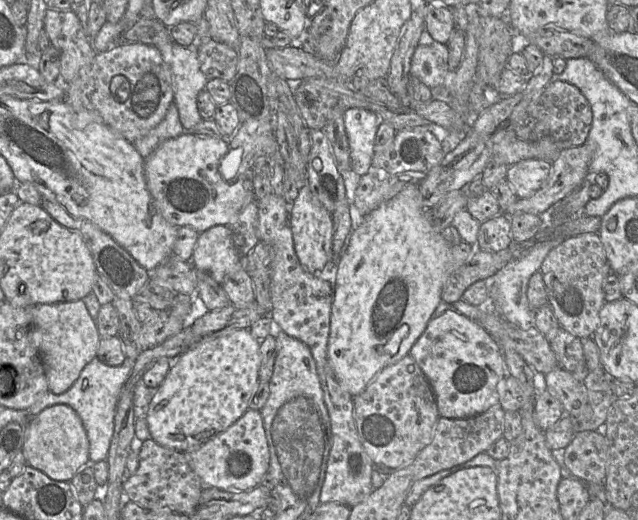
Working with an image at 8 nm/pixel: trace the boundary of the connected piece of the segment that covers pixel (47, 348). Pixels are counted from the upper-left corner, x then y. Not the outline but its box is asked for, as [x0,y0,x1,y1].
[31,300,101,394]

